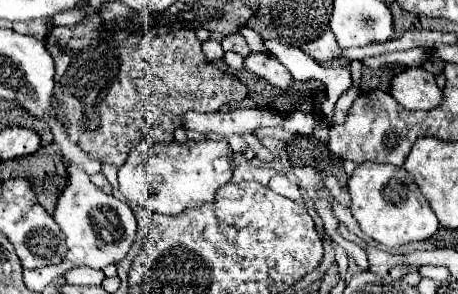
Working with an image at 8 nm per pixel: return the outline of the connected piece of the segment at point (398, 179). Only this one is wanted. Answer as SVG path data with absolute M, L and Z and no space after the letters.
M369 161L361 163L353 171L347 187L351 195L351 215L359 223L359 229L367 237L391 249L399 249L401 245L413 241L425 241L439 229L437 217L431 211L429 203L417 189L413 177L401 167L369 163Z

